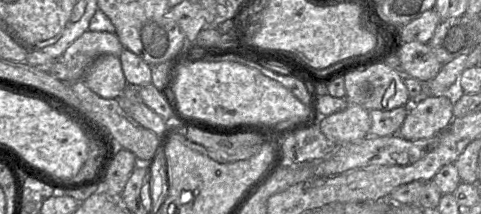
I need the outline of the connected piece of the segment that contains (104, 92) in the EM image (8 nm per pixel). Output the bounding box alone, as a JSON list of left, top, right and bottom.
[82,55,127,98]

